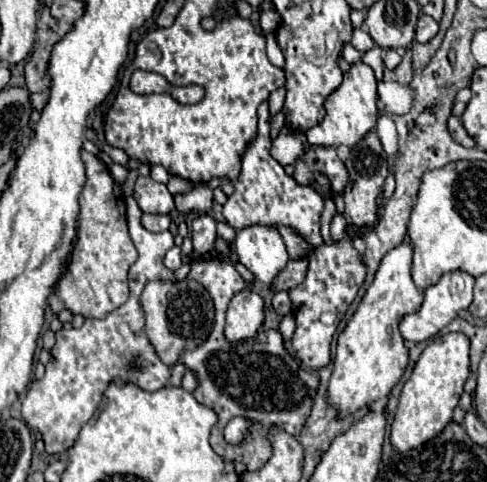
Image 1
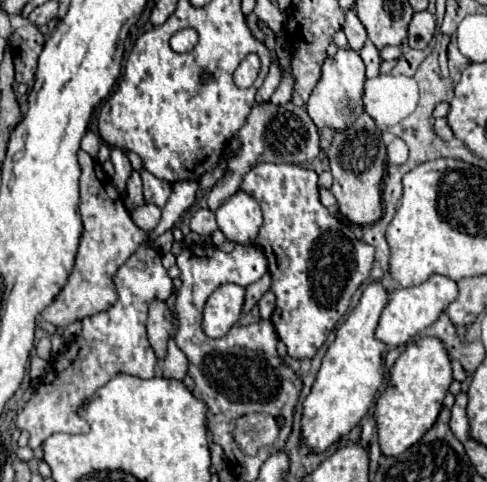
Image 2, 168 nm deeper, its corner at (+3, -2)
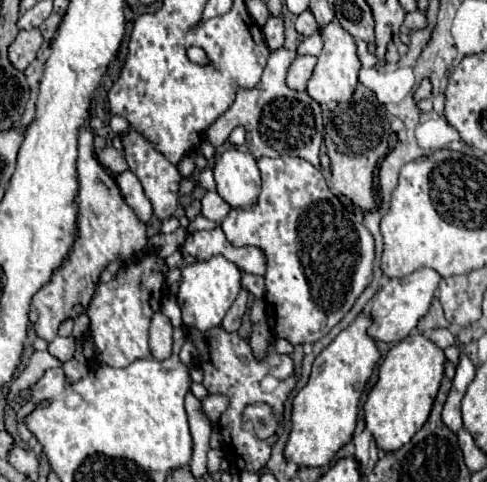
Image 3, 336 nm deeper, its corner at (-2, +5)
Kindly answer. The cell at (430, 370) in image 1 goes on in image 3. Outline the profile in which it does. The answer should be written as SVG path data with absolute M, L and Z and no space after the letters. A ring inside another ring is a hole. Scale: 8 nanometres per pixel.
M413 333L397 343L379 367L379 381L365 401L365 423L373 433L377 447L383 451L397 451L409 443L413 433L425 425L429 409L437 397L437 389L445 377L445 353L439 345L421 333Z

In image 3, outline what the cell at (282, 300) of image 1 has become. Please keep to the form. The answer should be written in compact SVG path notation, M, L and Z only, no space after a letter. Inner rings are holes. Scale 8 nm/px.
M243 273L243 277L241 277L241 285L243 285L243 287L247 287L255 297L265 299L265 279L263 279L263 277Z

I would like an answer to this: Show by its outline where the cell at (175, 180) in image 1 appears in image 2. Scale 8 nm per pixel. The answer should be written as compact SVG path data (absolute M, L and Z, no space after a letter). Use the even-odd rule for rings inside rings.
M144 204L144 206L138 206L130 212L132 220L136 226L140 226L142 230L150 232L156 228L156 224L160 222L160 208L152 206L152 204Z

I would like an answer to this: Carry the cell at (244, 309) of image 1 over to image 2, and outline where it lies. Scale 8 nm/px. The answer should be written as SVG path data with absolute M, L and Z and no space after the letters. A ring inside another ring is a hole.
M238 284L218 286L206 300L202 310L202 328L206 336L220 338L232 328L242 312L244 288Z

